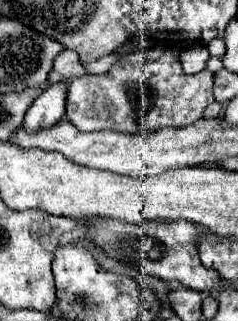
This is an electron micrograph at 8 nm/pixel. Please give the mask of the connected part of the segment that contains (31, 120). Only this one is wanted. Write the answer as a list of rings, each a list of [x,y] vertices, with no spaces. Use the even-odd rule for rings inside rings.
[[[51,84],[43,90],[41,96],[35,98],[33,106],[27,110],[23,126],[25,132],[37,132],[41,128],[53,128],[65,114],[65,92],[67,84]]]

